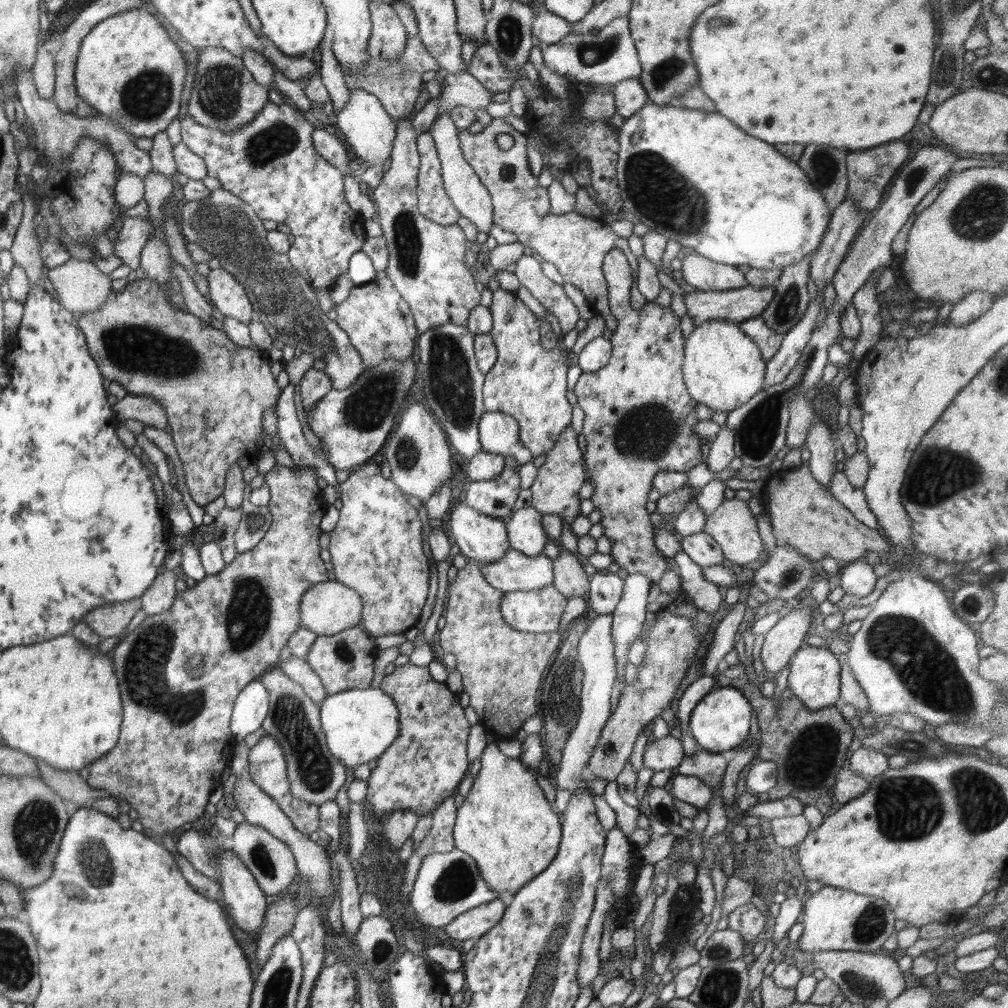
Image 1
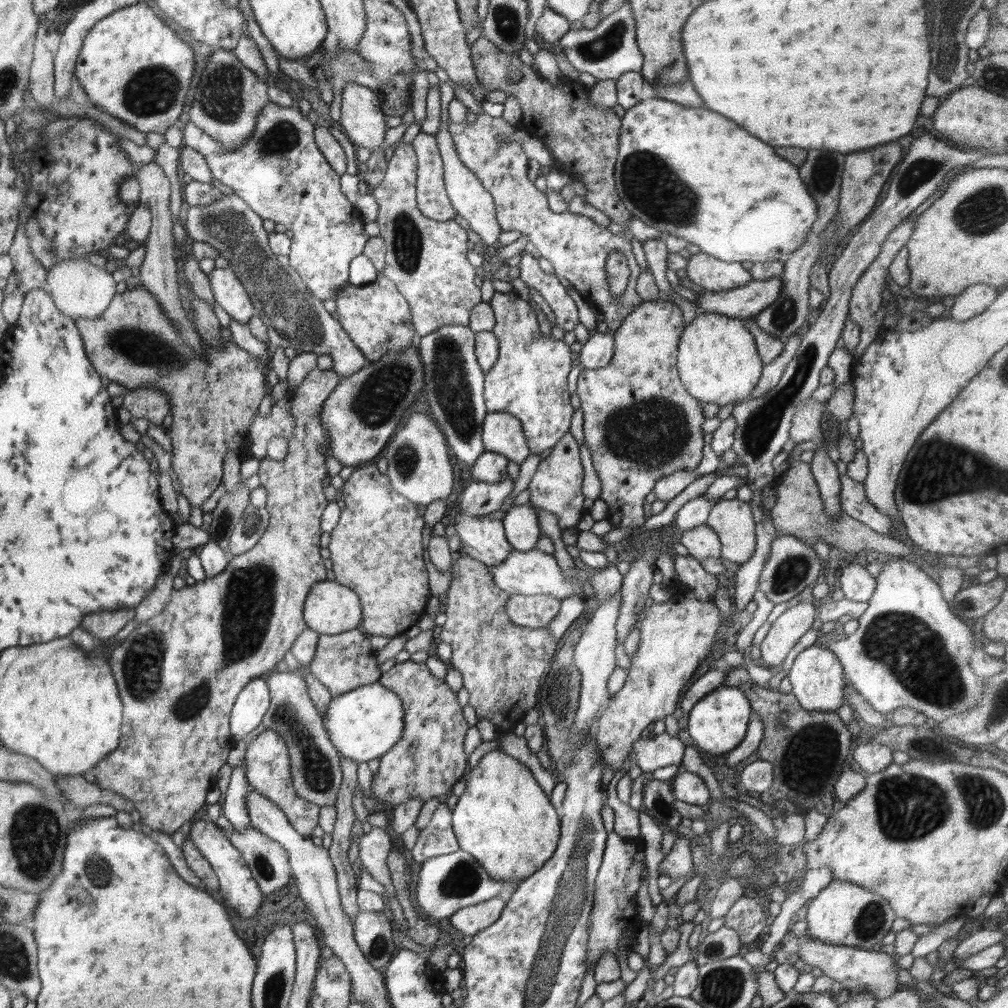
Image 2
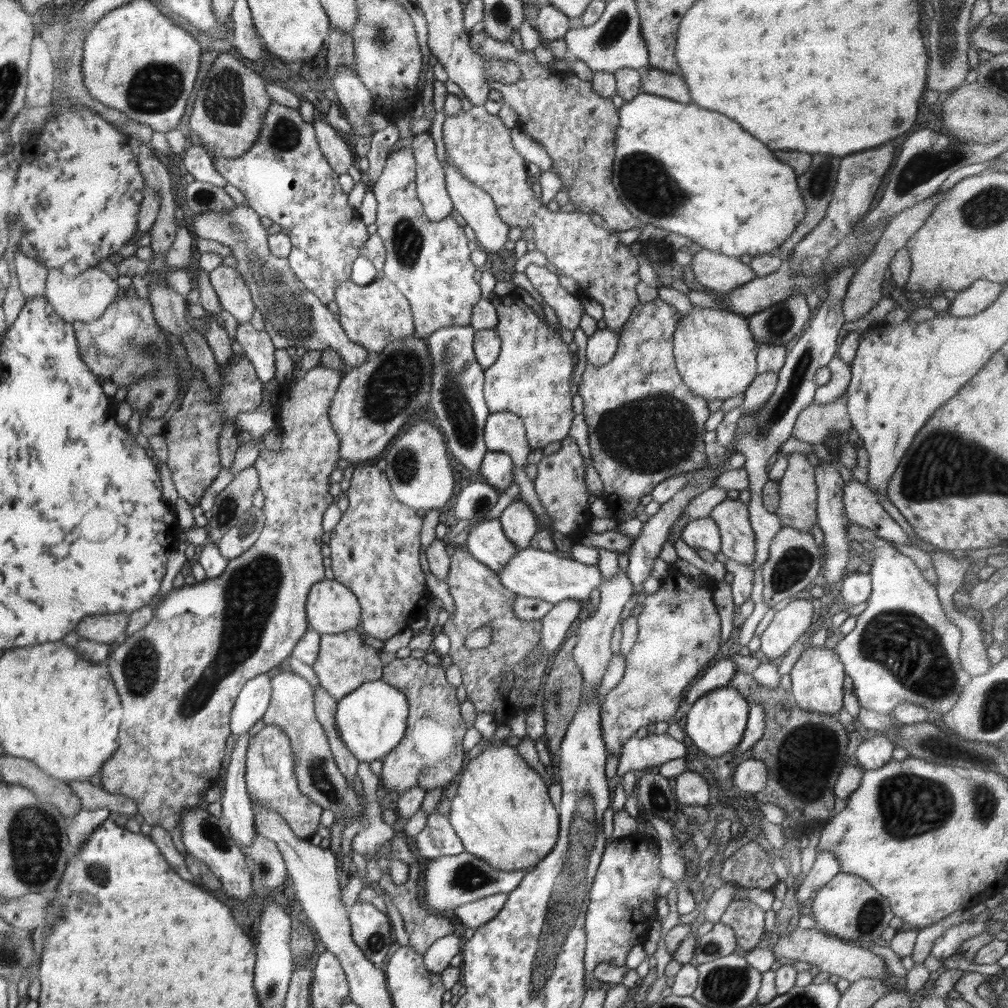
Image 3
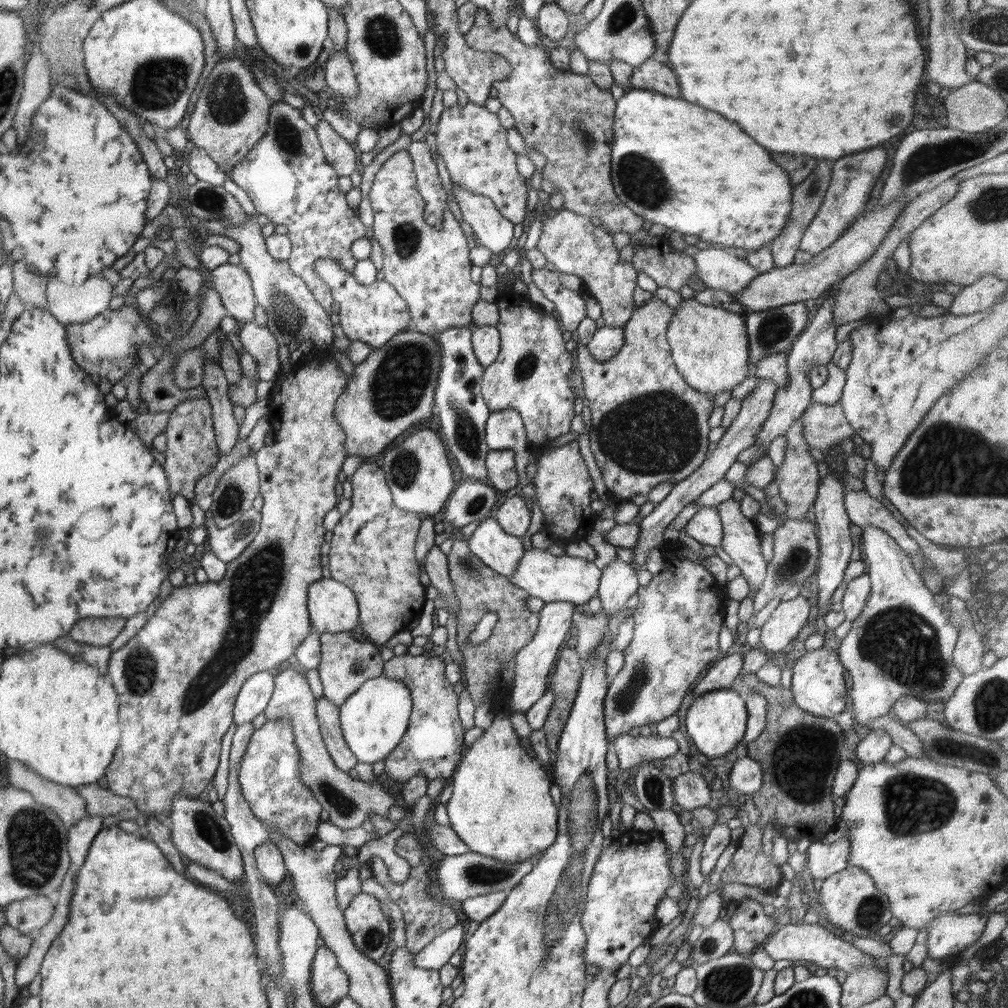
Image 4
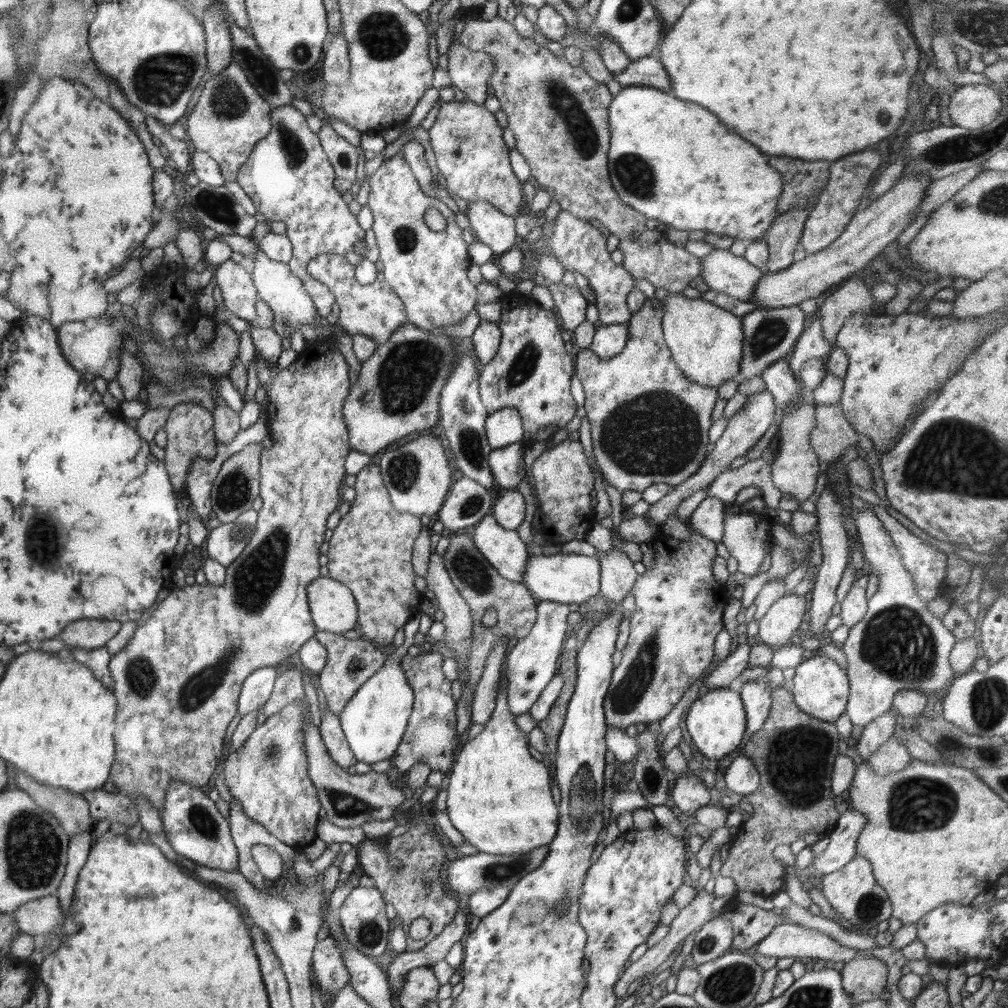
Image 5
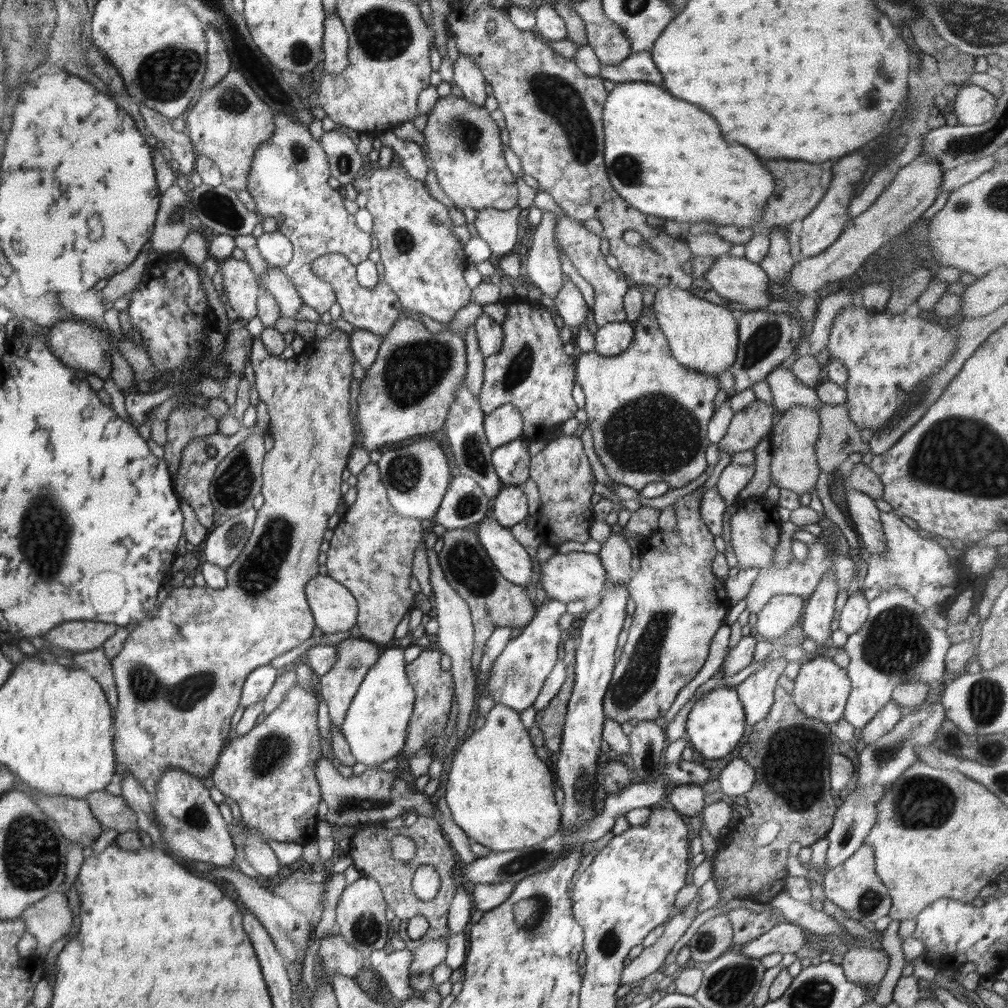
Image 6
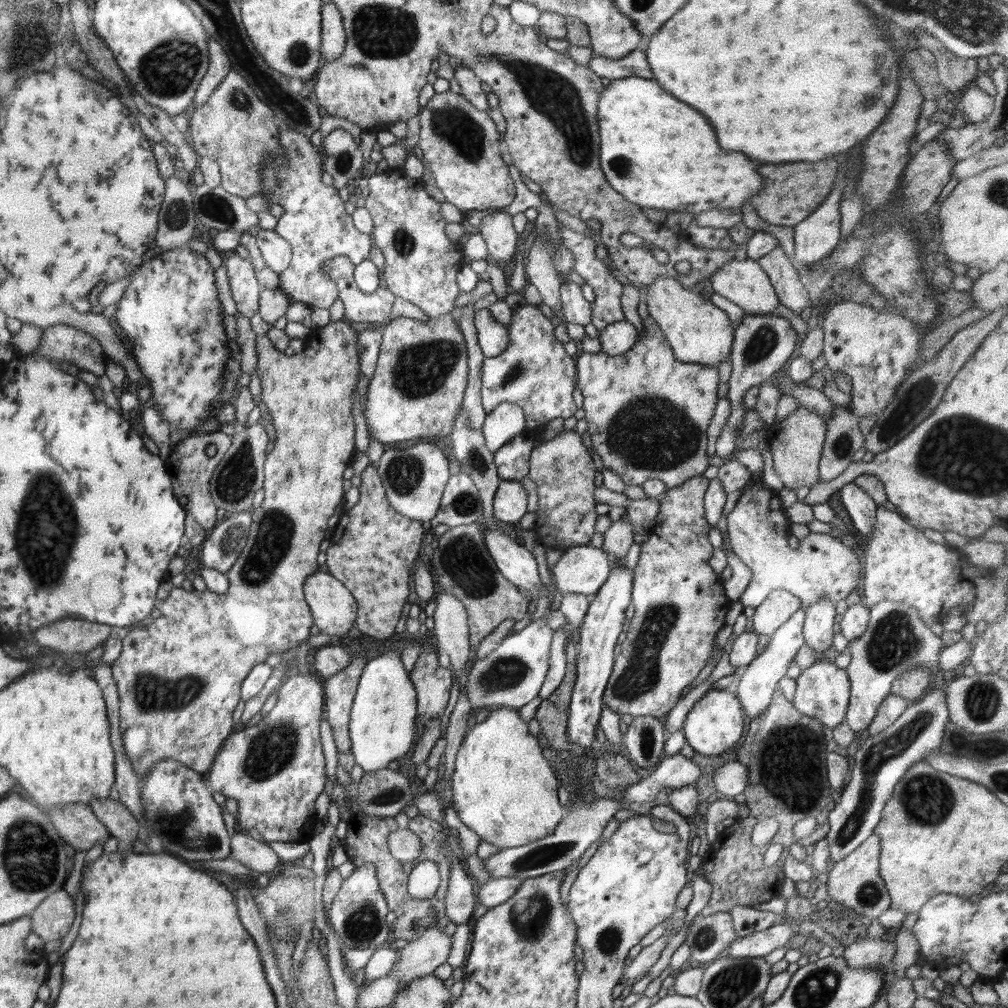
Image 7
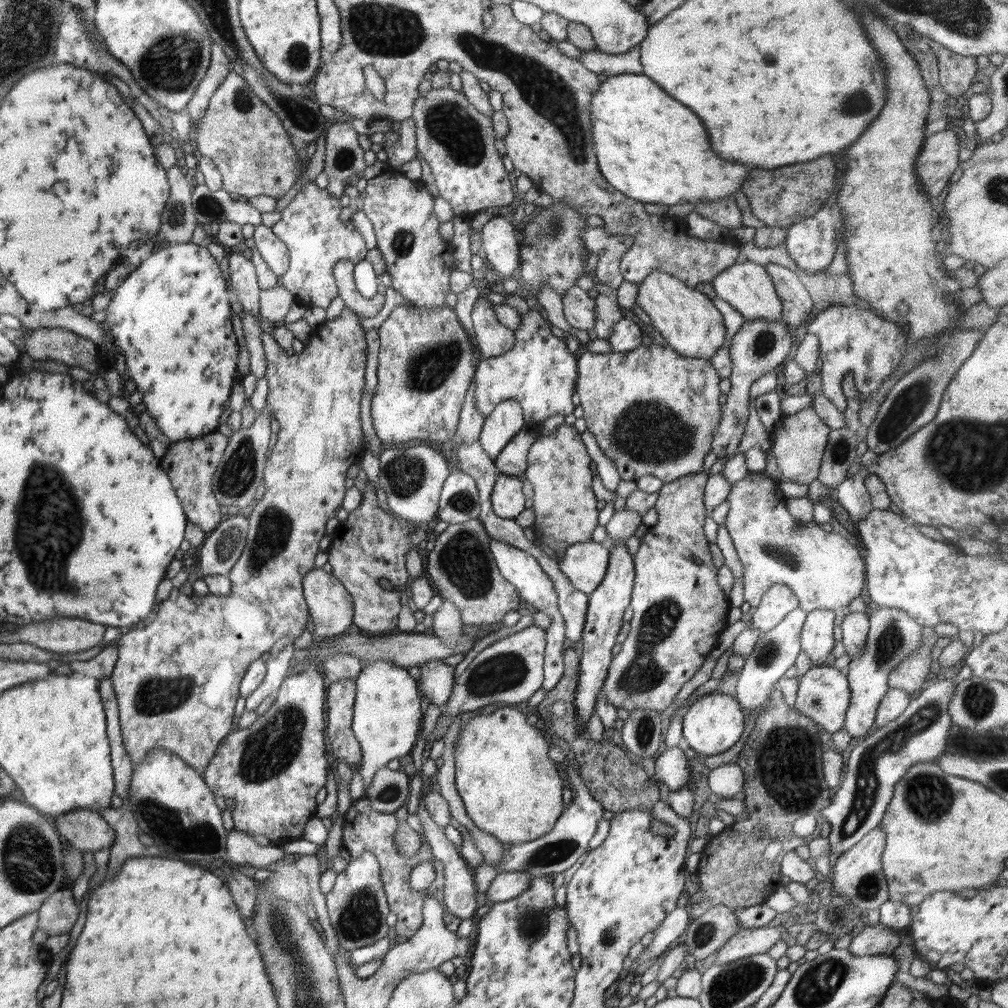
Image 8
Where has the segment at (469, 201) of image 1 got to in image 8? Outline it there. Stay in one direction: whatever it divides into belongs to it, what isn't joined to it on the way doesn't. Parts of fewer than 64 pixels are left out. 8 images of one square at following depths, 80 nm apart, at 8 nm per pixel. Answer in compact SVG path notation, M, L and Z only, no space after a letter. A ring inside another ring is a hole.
M492 217L481 233L482 248L497 278L509 279L520 263L516 229L505 217Z

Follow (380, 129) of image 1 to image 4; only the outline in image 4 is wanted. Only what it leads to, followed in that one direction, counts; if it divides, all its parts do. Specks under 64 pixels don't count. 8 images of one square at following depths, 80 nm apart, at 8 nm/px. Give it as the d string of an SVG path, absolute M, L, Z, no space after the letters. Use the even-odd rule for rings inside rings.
M341 48L329 56L326 63L325 80L329 90L340 96L352 98L357 95L358 83L346 49Z

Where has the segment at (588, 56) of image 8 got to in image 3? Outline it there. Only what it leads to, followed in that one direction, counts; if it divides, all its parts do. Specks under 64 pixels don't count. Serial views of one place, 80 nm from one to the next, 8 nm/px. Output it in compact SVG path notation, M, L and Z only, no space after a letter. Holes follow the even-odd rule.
M648 66L640 70L641 88L648 94L663 96L674 102L690 104L693 102L686 81L682 75L666 72L661 68Z

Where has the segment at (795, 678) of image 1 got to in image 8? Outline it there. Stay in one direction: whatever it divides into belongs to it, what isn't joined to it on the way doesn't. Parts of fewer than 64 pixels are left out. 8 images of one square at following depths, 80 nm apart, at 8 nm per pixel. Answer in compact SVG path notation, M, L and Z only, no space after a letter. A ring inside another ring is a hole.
M820 665L810 669L798 681L795 709L804 716L820 724L826 732L838 732L845 723L851 699L849 680L845 671L836 667Z

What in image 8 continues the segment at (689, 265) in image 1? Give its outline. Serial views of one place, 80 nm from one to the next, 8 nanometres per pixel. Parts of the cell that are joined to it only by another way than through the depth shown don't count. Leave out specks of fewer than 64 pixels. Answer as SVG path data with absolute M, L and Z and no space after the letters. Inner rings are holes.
M750 261L731 264L718 273L711 284L716 294L731 304L745 319L764 319L772 322L781 320L782 303L764 265Z

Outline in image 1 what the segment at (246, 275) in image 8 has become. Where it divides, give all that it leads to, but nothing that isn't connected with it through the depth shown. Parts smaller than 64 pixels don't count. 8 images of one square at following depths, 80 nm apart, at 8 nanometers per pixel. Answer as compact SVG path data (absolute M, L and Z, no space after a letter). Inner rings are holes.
M222 267L210 269L207 276L210 303L225 316L250 324L255 319L252 304L241 285Z

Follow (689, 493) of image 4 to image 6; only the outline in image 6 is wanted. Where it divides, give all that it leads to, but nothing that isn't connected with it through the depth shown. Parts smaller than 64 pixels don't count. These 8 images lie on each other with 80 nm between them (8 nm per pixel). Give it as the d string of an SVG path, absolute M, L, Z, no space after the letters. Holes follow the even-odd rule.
M754 400L740 413L735 413L728 432L715 451L724 451L732 456L742 451L753 451L760 441L769 435L773 428L774 411L762 400Z

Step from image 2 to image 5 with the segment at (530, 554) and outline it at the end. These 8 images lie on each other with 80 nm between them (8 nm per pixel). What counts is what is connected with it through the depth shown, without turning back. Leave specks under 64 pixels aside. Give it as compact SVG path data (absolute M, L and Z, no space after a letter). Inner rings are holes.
M536 551L527 560L521 583L527 589L538 596L541 601L561 602L564 604L583 605L589 598L600 592L601 566L599 559L582 554L558 553L555 555L543 555Z

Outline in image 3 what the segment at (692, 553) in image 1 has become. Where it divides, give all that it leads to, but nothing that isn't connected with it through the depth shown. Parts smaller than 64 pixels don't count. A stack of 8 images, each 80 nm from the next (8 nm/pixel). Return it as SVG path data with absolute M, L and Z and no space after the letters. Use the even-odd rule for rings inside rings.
M708 515L696 521L689 521L685 524L685 529L681 531L680 537L690 548L704 548L715 555L721 550L721 536L718 525L714 519Z

